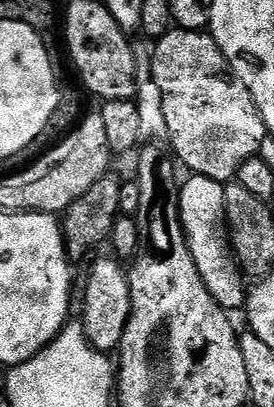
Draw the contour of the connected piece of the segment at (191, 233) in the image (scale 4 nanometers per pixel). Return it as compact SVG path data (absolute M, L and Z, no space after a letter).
M191 175L188 180L188 183L186 180L179 189L179 219L183 223L183 231L187 234L187 244L193 253L197 273L201 273L205 289L209 289L209 293L219 302L220 307L228 313L235 313L238 307L240 310L246 304L248 288L243 287L245 276L239 270L239 265L235 261L235 253L231 249L231 240L227 229L227 214L225 213L224 184L200 175Z

